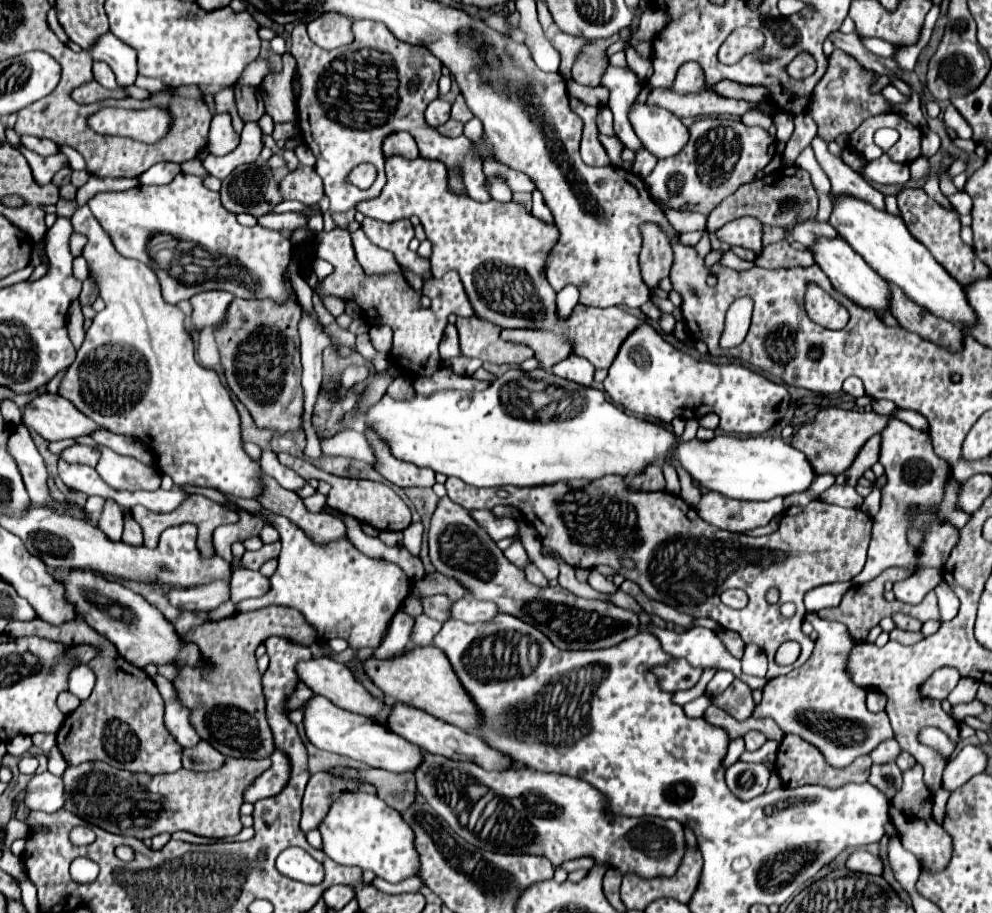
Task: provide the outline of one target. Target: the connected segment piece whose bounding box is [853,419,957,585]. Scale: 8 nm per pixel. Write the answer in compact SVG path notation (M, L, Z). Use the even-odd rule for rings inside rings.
M889 419L881 435L881 453L879 463L885 467L887 483L883 487L883 499L881 499L881 511L873 517L873 533L871 533L871 545L865 569L853 579L855 585L869 583L873 577L877 577L881 571L889 567L909 567L911 571L917 571L921 567L943 567L945 557L949 557L953 545L957 545L957 529L949 523L939 523L933 515L935 505L943 497L945 481L949 479L949 465L941 457L933 453L929 435L923 431L917 431L903 421ZM911 503L919 505L919 513L915 517L915 525L923 529L923 545L919 549L911 547L907 543L907 507Z

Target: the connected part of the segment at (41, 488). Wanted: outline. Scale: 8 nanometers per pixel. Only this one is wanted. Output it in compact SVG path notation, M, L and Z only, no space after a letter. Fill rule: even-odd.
M15 425L11 429L9 441L7 441L7 453L15 459L17 469L23 477L25 489L29 493L29 499L33 505L53 505L61 511L67 511L67 507L73 507L69 503L57 503L49 497L49 489L47 489L47 469L43 463L43 457L39 455L29 431L25 429L25 425Z

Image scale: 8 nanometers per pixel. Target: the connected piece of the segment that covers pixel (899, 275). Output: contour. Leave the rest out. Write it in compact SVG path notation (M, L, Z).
M831 193L831 205L833 211L829 223L835 227L839 237L845 239L853 247L853 251L859 253L885 281L899 285L907 293L907 297L919 301L919 305L927 307L933 315L941 315L959 327L971 325L975 321L973 309L965 299L963 287L953 281L953 277L949 277L945 269L941 269L941 265L933 259L925 245L913 239L899 215L879 211L871 203L851 195Z

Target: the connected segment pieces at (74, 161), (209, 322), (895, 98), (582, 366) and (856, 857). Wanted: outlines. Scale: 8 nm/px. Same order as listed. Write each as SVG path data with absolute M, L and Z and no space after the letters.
M59 145L59 151L61 151L61 153L65 153L65 155L69 157L69 164L72 170L86 170L86 163L83 156L79 152L75 151L75 149L71 149L69 145Z
M205 291L189 299L193 313L191 325L193 329L201 331L205 327L221 327L227 317L227 307L233 301L231 293L225 291Z
M889 83L885 89L881 89L881 95L887 97L887 101L890 101L890 103L893 104L909 101L909 98L904 96L896 87L893 87L891 83Z
M569 355L565 361L553 365L551 371L553 371L553 375L557 375L557 377L575 381L575 383L579 383L579 385L583 385L583 387L591 387L595 367L593 367L589 361L585 361L585 357Z
M853 851L847 861L845 867L849 871L857 871L857 873L871 873L871 875L881 875L883 873L883 863L879 857L867 853L867 851Z

